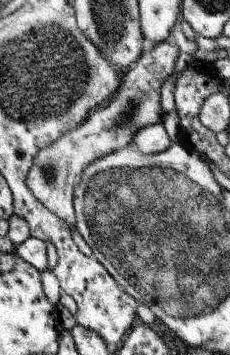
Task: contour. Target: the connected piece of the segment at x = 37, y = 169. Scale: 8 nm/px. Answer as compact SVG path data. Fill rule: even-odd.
M170 40L156 43L149 51L141 52L140 56L127 71L122 73L117 91L109 101L91 111L79 126L73 128L70 132L61 134L52 144L46 148L41 148L36 153L31 167L27 170L24 179L25 185L35 199L38 199L49 211L52 211L57 217L63 218L68 223L70 231L75 228L71 193L73 186L77 183L77 179L80 178L81 170L95 158L124 148L131 143L131 136L140 127L163 121L159 105L161 84L174 73L174 65L178 53L178 46Z

